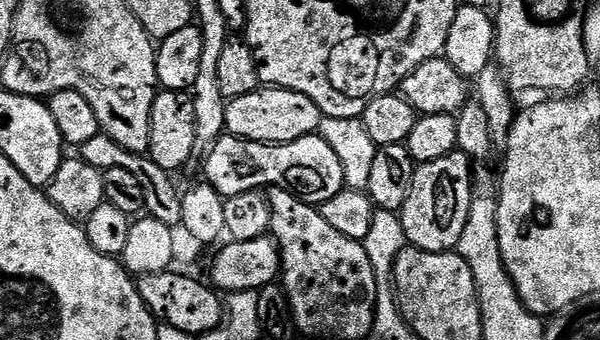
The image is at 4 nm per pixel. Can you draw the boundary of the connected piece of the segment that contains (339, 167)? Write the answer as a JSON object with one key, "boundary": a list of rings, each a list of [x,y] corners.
{"boundary":[[[226,133],[208,148],[206,155],[209,156],[205,159],[204,182],[213,186],[224,200],[239,193],[282,187],[305,203],[320,205],[347,187],[345,169],[335,149],[317,133],[290,143],[256,143]]]}

